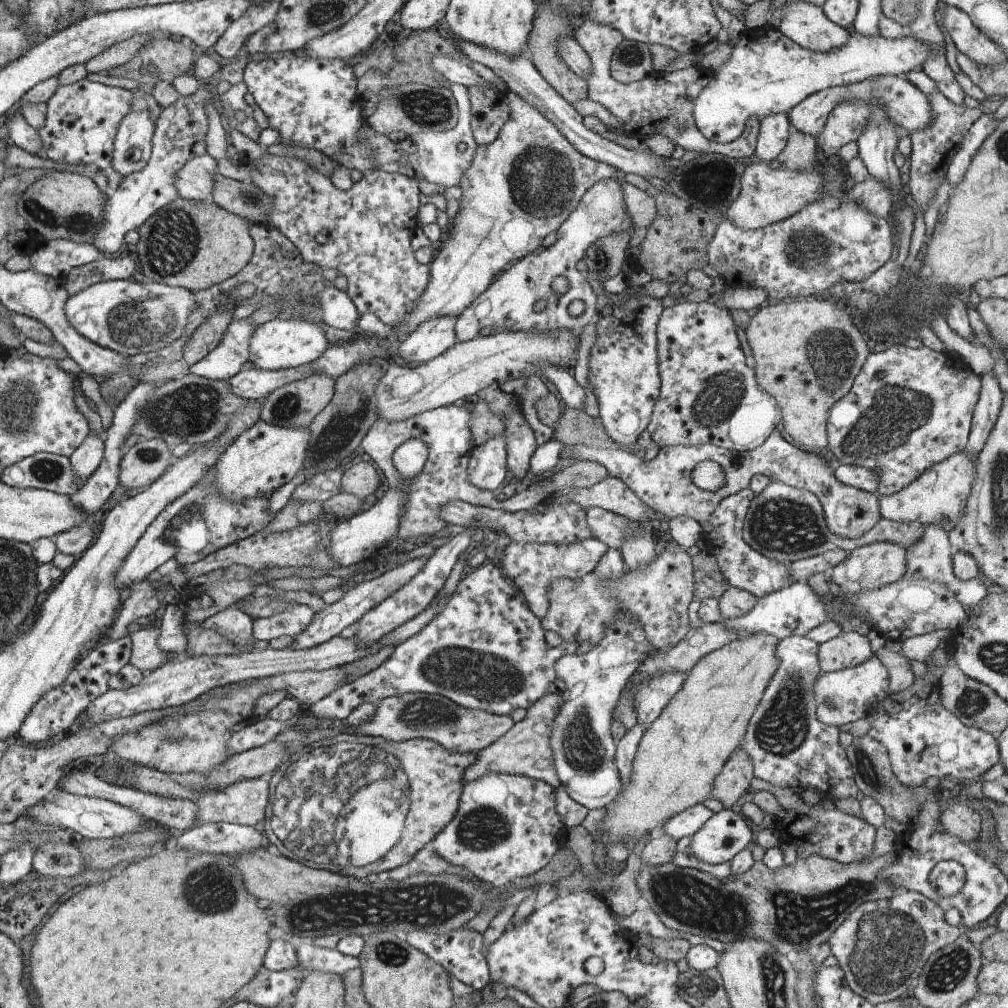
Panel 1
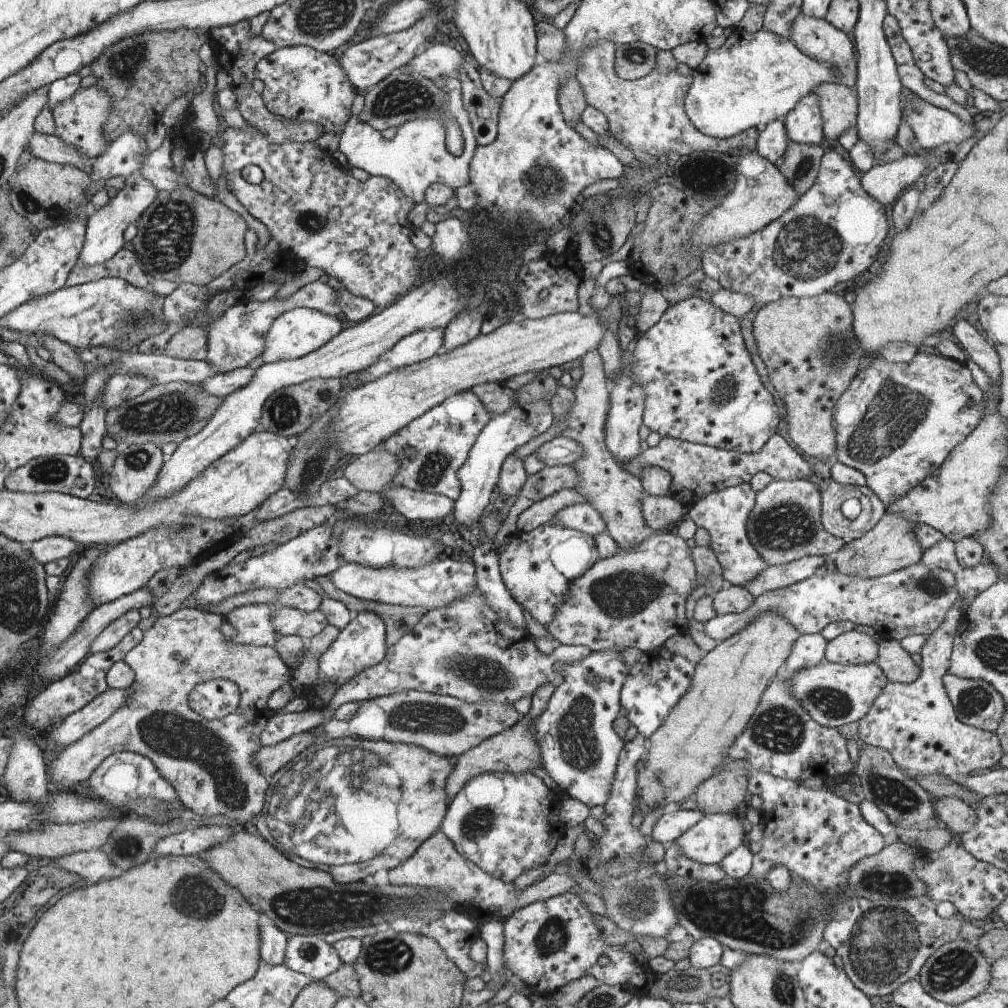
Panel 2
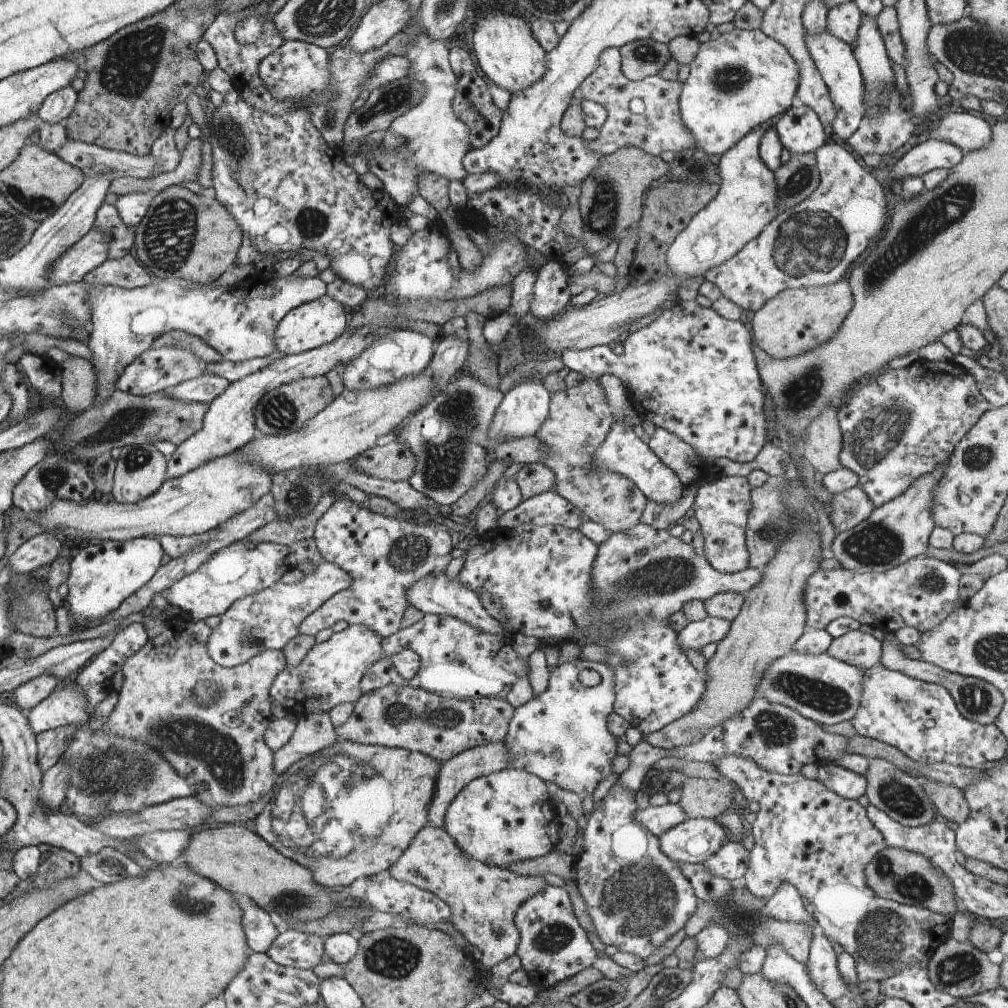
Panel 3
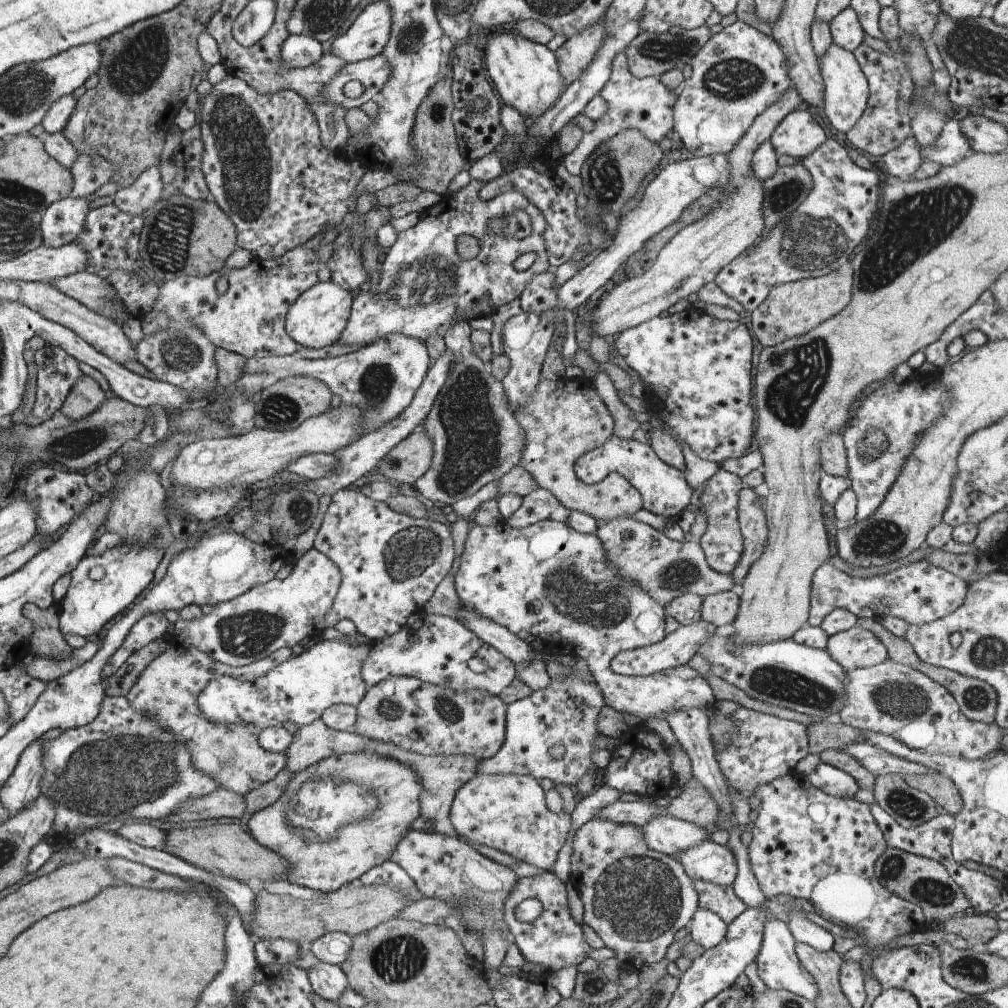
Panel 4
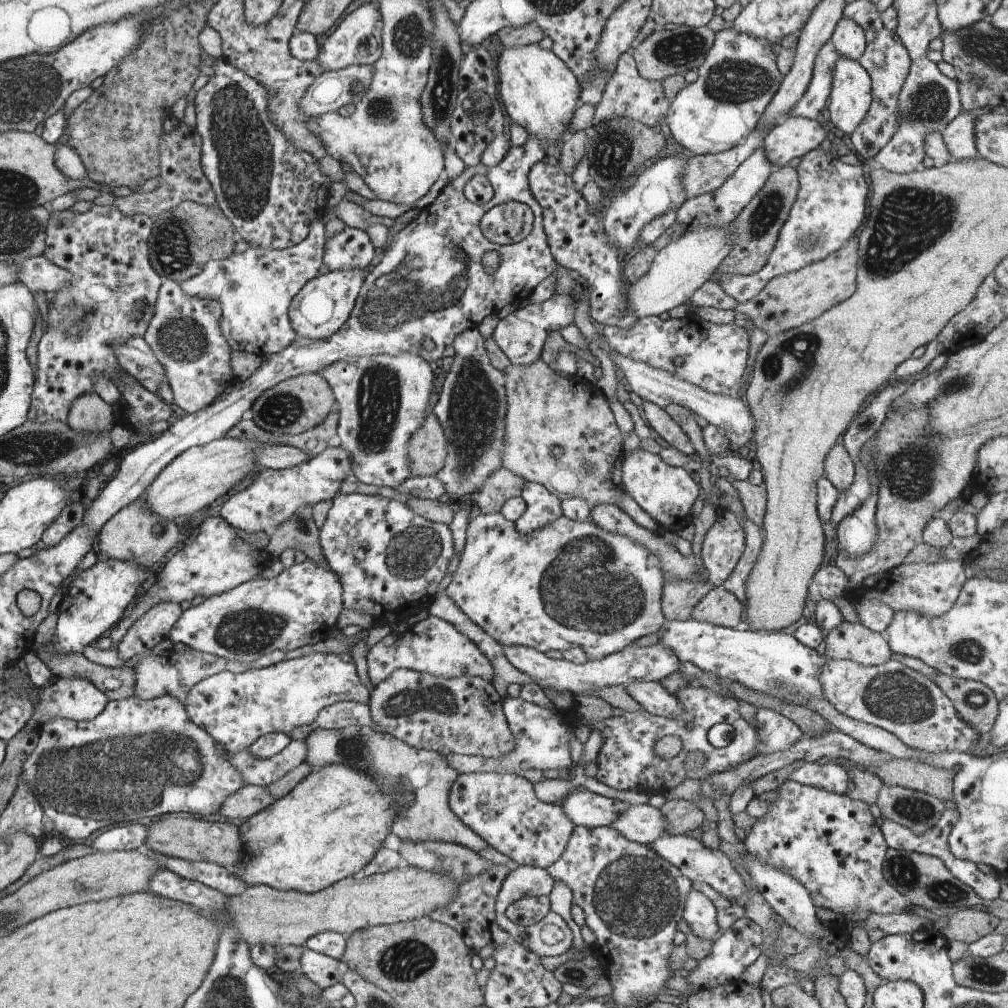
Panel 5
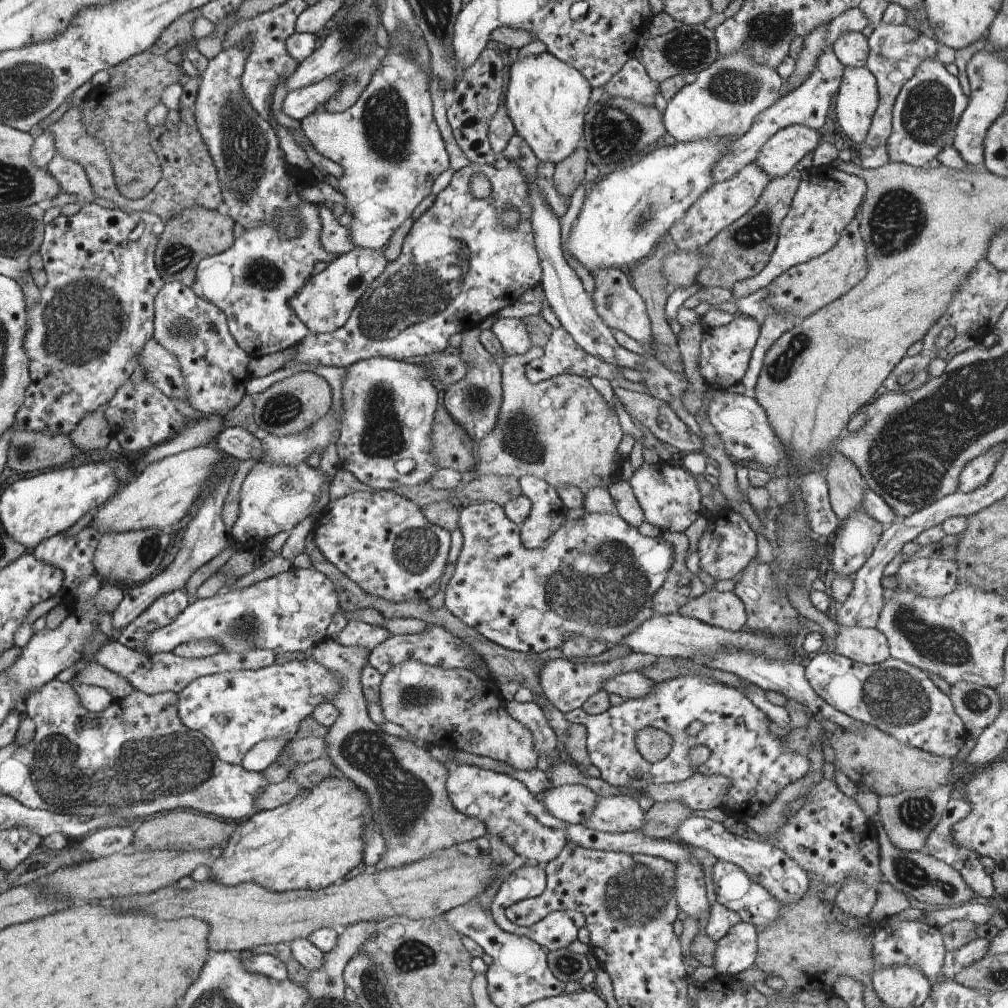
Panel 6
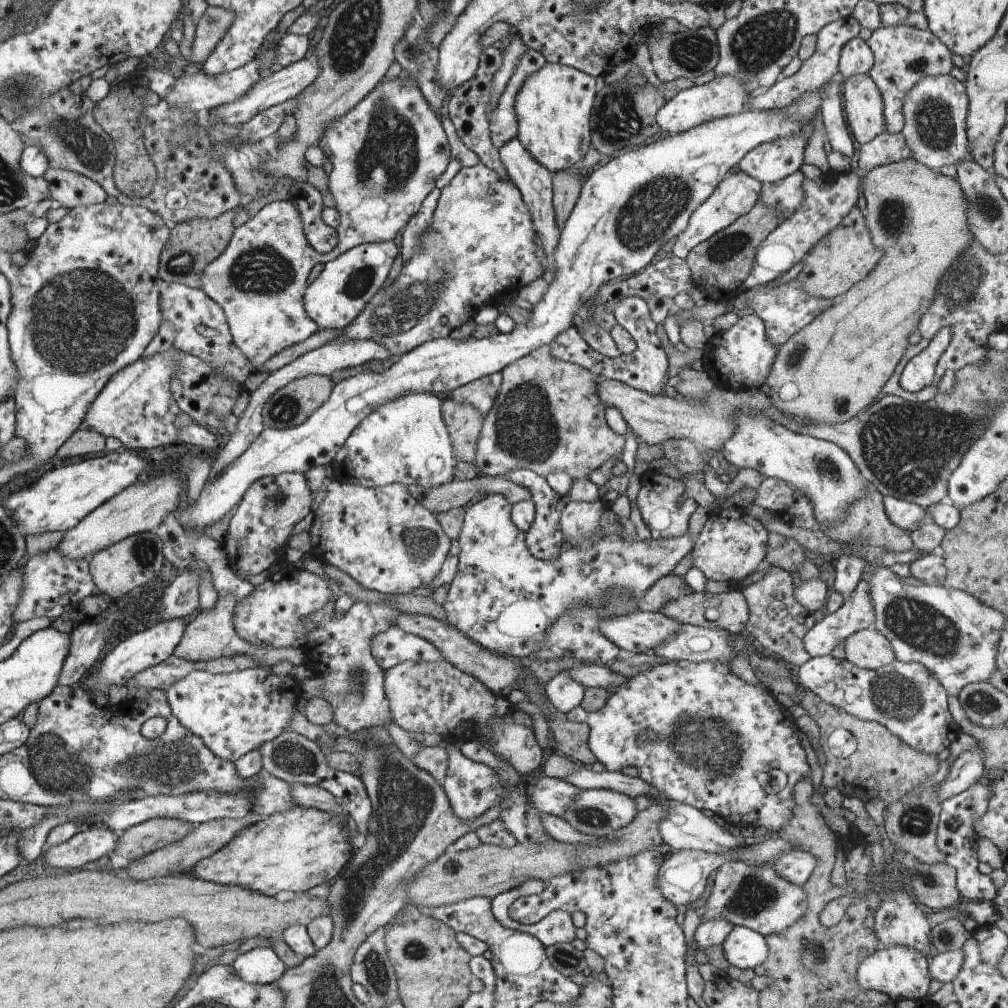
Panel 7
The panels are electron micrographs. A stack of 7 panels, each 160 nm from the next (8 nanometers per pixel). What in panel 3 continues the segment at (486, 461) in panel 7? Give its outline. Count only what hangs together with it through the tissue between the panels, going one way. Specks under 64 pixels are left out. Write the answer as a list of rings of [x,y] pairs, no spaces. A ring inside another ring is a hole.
[[[584,378],[576,387],[551,394],[548,418],[536,434],[551,450],[551,454],[539,462],[554,471],[553,490],[609,533],[627,531],[640,524],[648,501],[638,486],[623,474],[593,467],[595,452],[605,441],[614,421],[599,379]]]

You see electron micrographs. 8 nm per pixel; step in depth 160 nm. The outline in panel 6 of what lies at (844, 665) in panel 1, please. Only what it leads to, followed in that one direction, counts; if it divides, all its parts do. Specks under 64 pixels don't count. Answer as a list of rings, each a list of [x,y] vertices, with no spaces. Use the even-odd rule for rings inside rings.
[[[839,625],[832,652],[857,663],[877,665],[890,658],[887,638],[876,628]]]

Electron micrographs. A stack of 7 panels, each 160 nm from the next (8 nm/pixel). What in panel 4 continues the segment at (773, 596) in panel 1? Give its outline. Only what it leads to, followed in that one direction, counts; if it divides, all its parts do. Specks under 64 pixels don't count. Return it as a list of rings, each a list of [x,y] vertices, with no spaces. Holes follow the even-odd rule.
[[[926,559],[908,564],[908,566],[890,570],[884,574],[878,574],[878,576],[872,576],[872,578],[850,576],[850,574],[826,562],[816,570],[812,579],[807,623],[810,624],[810,626],[820,627],[824,618],[826,618],[832,610],[842,608],[862,618],[878,619],[882,616],[890,615],[902,618],[902,620],[905,620],[909,625],[928,624],[954,612],[954,610],[964,602],[968,586],[969,584],[962,580],[962,578],[958,578],[956,574],[948,572],[943,568],[938,568],[938,566],[934,566],[934,564],[930,564],[930,562],[926,562]],[[700,619],[698,622],[682,625],[676,631],[668,634],[660,642],[618,653],[610,662],[610,668],[620,676],[652,676],[656,672],[684,666],[698,652],[698,648],[716,632],[717,626]]]

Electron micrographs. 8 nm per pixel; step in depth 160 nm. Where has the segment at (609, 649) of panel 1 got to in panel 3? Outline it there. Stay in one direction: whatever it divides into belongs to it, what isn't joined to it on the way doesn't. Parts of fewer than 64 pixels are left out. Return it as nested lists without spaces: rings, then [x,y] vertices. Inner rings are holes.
[[[576,659],[552,668],[547,689],[538,697],[532,697],[530,702],[515,709],[511,718],[504,740],[511,754],[510,767],[527,770],[546,782],[550,780],[561,789],[576,792],[581,798],[592,796],[596,786],[621,767],[624,760],[625,748],[622,741],[615,737],[607,727],[608,717],[614,710],[614,677],[614,671],[606,663],[598,661]],[[584,668],[596,670],[601,676],[600,684],[592,688],[582,686],[578,680],[578,674]]]

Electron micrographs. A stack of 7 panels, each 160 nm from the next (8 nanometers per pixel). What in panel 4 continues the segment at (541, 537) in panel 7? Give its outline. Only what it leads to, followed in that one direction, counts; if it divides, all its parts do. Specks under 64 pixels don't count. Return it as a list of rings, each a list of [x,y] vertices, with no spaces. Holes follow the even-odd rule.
[[[536,489],[522,497],[521,505],[505,522],[512,528],[526,528],[540,521],[566,523],[570,510],[546,489]]]

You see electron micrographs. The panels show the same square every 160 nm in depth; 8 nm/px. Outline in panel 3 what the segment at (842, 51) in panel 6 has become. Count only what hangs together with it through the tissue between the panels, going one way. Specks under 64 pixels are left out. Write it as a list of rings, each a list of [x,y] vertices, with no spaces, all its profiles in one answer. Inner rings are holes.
[[[854,1],[830,7],[827,14],[827,28],[831,35],[854,46],[863,14]]]

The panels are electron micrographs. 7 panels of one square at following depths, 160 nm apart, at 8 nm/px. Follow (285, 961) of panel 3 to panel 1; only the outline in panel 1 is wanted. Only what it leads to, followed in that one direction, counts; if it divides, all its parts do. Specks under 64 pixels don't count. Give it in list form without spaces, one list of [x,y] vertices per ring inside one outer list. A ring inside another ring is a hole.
[[[314,944],[301,945],[296,951],[299,964],[308,970],[319,970],[343,975],[346,971],[358,969],[359,957],[342,954],[337,948],[327,949]]]

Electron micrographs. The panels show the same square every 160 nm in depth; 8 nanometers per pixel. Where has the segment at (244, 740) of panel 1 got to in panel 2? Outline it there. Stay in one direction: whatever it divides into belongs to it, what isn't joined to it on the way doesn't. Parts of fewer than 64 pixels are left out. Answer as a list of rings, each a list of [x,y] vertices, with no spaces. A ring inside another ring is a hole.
[[[475,584],[471,593],[458,597],[442,608],[430,609],[410,632],[388,649],[388,654],[386,654],[384,660],[368,669],[361,670],[356,677],[345,682],[336,690],[334,697],[326,706],[320,709],[311,706],[302,712],[275,714],[270,718],[269,724],[265,726],[265,730],[260,736],[260,742],[262,746],[269,747],[289,739],[295,734],[305,733],[317,728],[320,724],[334,718],[335,710],[340,709],[346,703],[361,703],[376,697],[385,697],[409,690],[448,695],[469,703],[492,701],[493,703],[513,706],[521,698],[532,698],[539,686],[545,684],[560,686],[563,678],[556,668],[558,662],[564,665],[573,663],[586,658],[592,651],[584,645],[560,645],[551,653],[543,653],[538,650],[535,638],[526,628],[520,630],[520,634],[525,635],[520,640],[516,640],[516,637],[510,638],[508,636],[508,630],[512,630],[508,626],[510,624],[505,619],[499,618],[496,612],[486,603],[486,599]]]

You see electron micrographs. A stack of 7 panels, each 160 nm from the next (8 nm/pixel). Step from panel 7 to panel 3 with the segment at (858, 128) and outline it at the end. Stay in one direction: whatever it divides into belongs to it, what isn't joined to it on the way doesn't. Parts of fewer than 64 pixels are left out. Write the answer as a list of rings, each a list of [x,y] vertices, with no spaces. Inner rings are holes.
[[[806,30],[805,43],[837,108],[833,132],[838,138],[847,141],[854,131],[858,130],[865,114],[865,82],[853,46],[840,40],[837,36],[831,35],[828,30],[819,33],[808,33]]]

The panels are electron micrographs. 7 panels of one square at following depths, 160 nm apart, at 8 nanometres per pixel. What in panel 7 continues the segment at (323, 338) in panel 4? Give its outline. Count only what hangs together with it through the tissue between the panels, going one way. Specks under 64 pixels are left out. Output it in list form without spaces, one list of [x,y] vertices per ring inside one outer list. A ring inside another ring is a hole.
[[[399,239],[383,243],[364,243],[325,263],[320,275],[304,296],[306,312],[319,329],[342,331],[363,312],[370,300],[380,292],[400,247]]]

